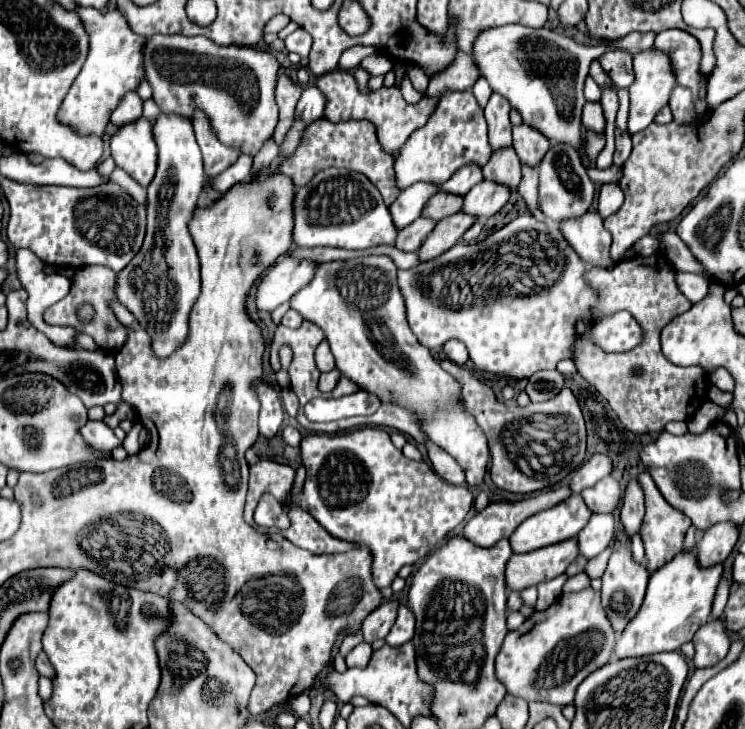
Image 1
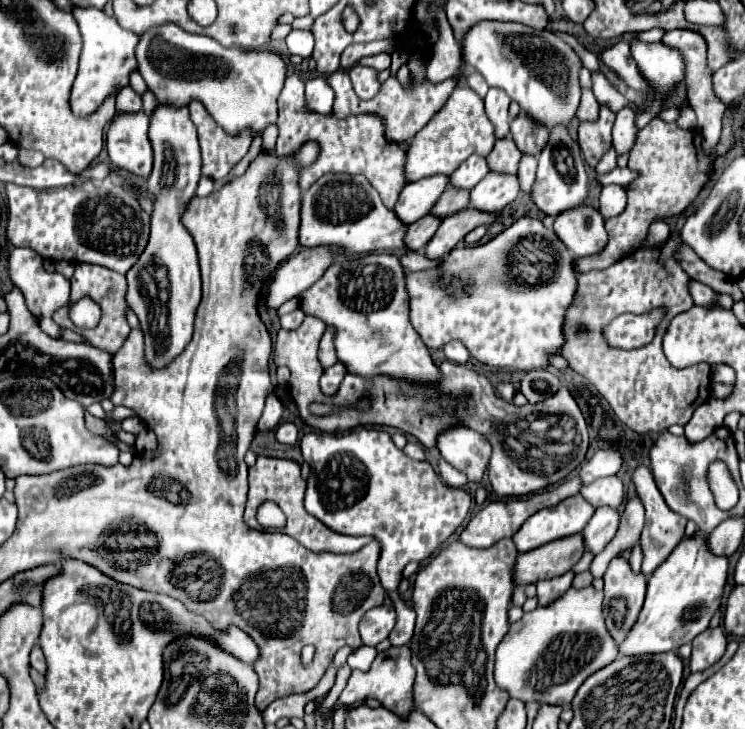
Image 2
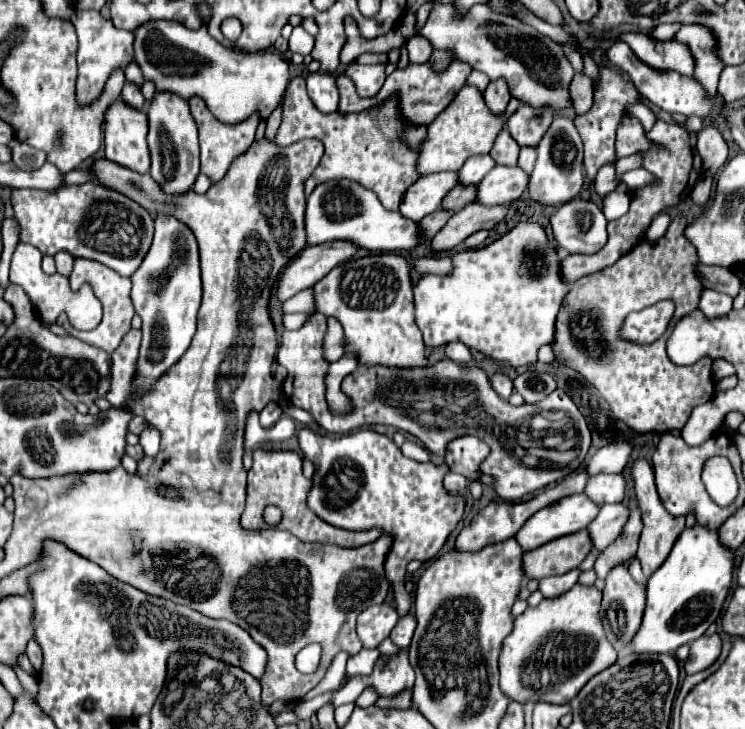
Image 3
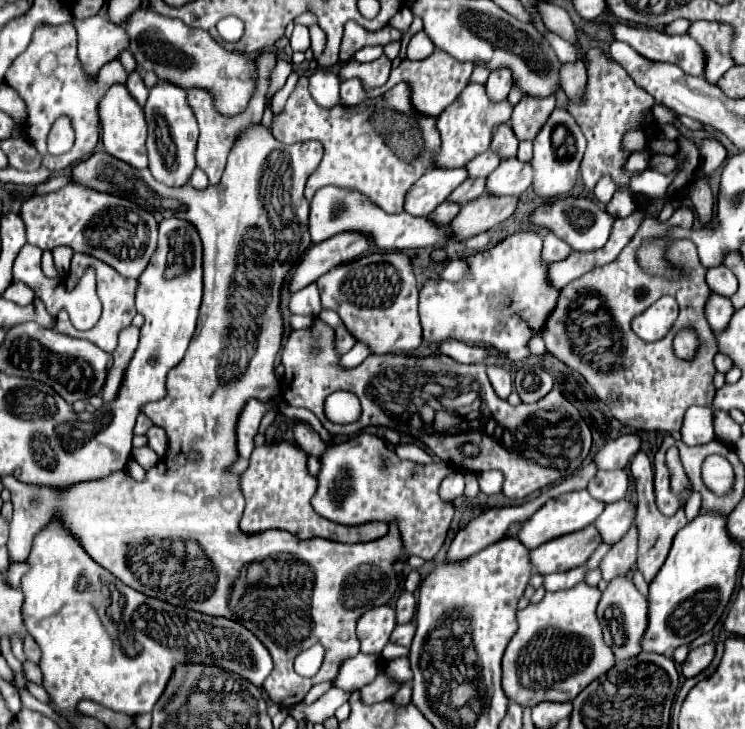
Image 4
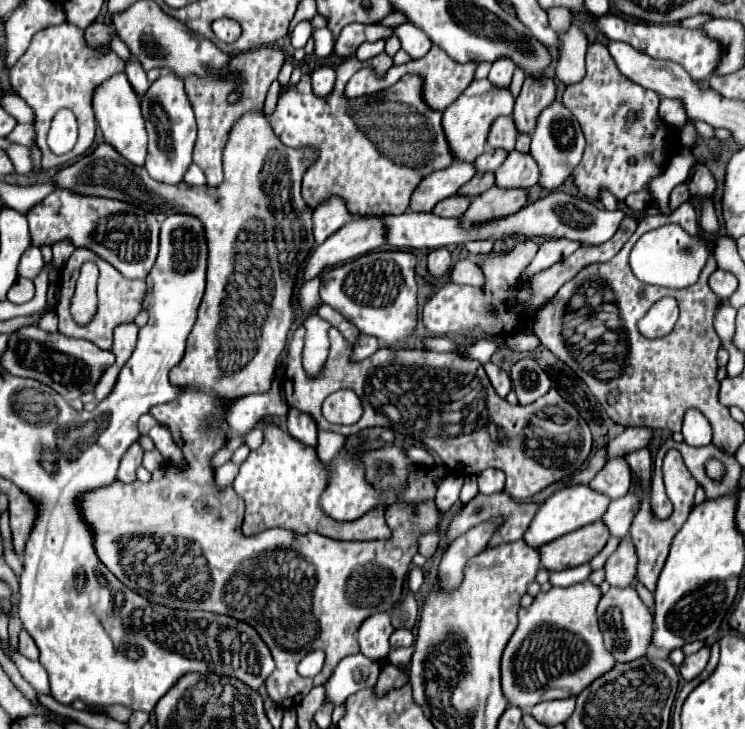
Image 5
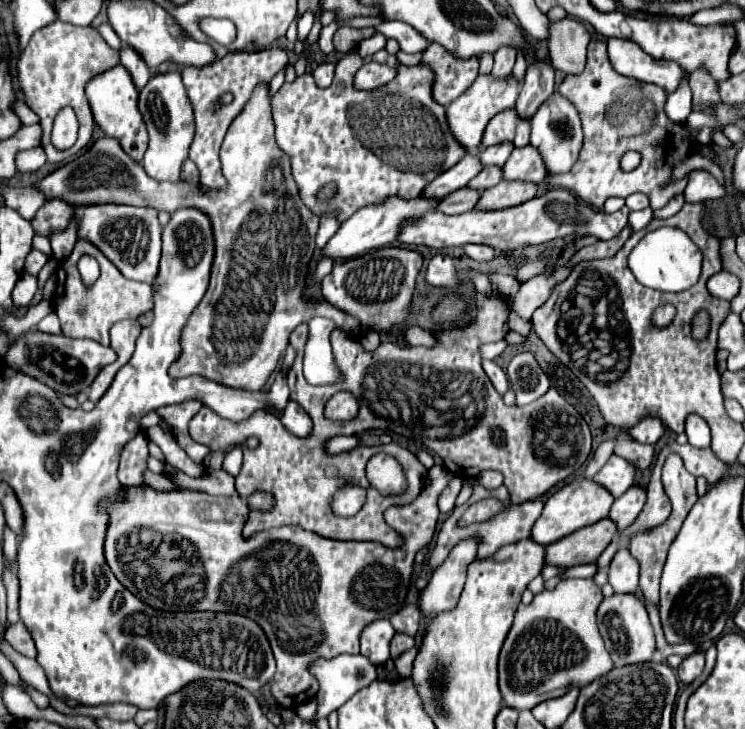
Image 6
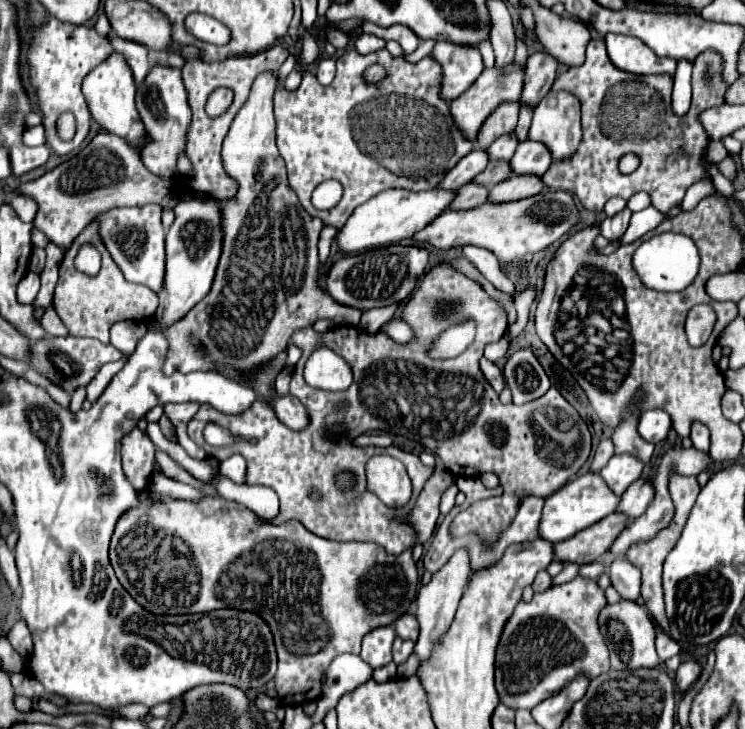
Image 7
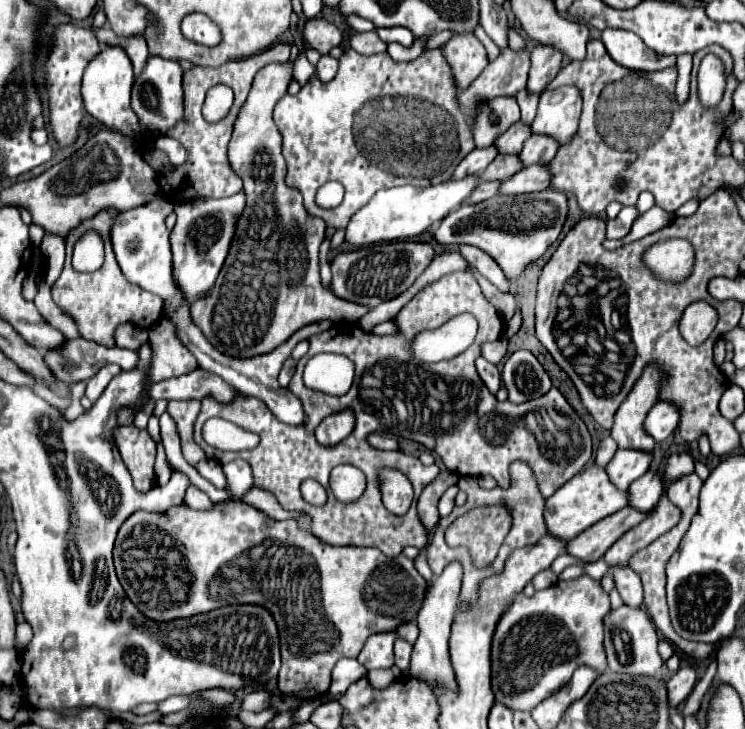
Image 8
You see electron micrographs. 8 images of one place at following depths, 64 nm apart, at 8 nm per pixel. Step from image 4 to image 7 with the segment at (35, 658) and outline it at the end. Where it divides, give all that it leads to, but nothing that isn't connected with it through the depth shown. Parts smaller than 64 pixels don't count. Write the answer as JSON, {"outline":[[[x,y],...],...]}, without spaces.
{"outline":[[[24,620],[16,622],[10,630],[8,630],[8,642],[14,646],[14,650],[22,656],[30,656],[32,652],[32,636],[30,630],[26,626]]]}

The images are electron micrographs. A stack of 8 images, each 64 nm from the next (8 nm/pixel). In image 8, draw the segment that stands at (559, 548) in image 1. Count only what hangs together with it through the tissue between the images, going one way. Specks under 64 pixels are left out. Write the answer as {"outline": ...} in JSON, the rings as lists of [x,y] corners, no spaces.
{"outline":[[[626,506],[626,508],[610,514],[610,518],[606,518],[602,522],[596,522],[594,526],[590,526],[590,530],[584,530],[574,540],[570,540],[566,552],[584,560],[584,562],[596,562],[604,556],[604,552],[622,534],[626,534],[630,528],[638,526],[648,516],[650,516],[650,512],[642,514],[640,510],[634,510],[632,506]]]}

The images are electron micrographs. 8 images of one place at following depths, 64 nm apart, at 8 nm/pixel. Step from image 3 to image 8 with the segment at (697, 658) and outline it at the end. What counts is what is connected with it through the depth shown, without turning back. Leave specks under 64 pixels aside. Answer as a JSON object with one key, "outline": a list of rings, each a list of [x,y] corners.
{"outline":[[[686,666],[680,668],[668,682],[666,682],[666,690],[668,690],[668,702],[670,702],[670,712],[676,712],[678,706],[682,706],[682,702],[688,698],[688,694],[692,692],[696,684],[696,672]]]}

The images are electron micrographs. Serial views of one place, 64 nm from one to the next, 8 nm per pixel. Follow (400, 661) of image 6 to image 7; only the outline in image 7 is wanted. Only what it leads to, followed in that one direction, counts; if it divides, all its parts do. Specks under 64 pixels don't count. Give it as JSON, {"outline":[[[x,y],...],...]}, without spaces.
{"outline":[[[412,653],[408,660],[404,664],[397,666],[398,677],[399,678],[408,678],[412,675],[415,675],[419,666],[419,660],[416,654]]]}

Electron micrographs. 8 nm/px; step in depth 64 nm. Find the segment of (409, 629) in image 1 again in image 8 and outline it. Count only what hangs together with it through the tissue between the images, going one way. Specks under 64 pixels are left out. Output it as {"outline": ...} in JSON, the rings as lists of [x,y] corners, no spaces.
{"outline":[[[396,638],[396,642],[394,642],[394,656],[396,656],[396,666],[400,670],[408,670],[410,654],[412,654],[412,646],[406,640]]]}

